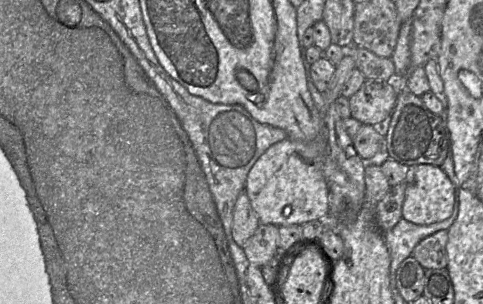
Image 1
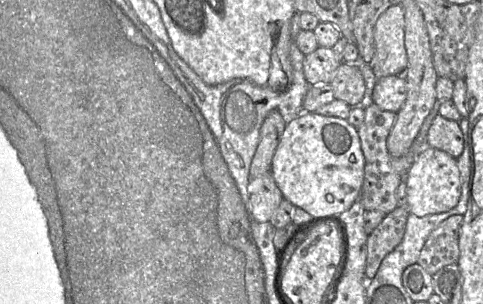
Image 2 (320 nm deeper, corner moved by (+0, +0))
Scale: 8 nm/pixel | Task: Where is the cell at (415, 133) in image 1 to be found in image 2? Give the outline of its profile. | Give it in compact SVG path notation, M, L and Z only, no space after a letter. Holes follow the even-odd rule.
M436 115L427 133L427 143L455 159L459 158L464 149L464 137L459 122Z

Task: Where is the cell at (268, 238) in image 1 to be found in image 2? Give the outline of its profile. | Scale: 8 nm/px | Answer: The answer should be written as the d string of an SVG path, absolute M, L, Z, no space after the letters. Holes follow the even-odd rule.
M270 171L257 178L251 178L248 193L251 219L257 222L268 222L283 199Z

